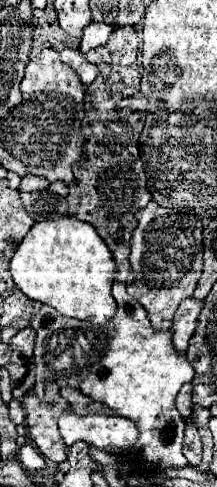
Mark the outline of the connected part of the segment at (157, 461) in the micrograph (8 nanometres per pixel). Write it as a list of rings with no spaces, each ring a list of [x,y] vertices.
[[[112,285],[112,297],[118,303],[116,315],[106,325],[86,325],[86,321],[70,319],[60,315],[56,309],[42,305],[42,309],[32,317],[30,327],[34,327],[36,333],[36,345],[34,345],[34,365],[36,365],[36,395],[42,397],[44,389],[42,383],[52,377],[54,381],[58,377],[76,375],[76,389],[80,389],[84,395],[92,397],[98,403],[108,405],[118,415],[132,419],[140,427],[138,443],[132,447],[134,453],[140,453],[144,461],[148,461],[154,467],[172,467],[180,469],[186,467],[188,461],[182,455],[182,439],[184,439],[184,419],[176,409],[176,395],[184,383],[190,383],[194,379],[194,367],[188,363],[184,353],[178,353],[172,345],[172,331],[156,331],[150,325],[148,313],[144,307],[126,293],[124,285]]]

